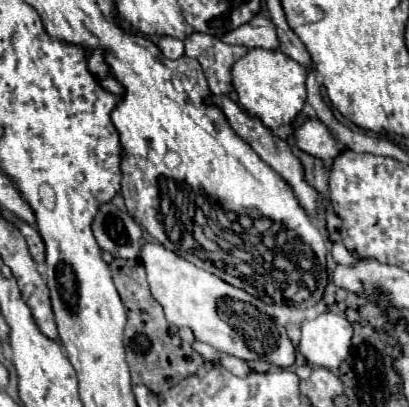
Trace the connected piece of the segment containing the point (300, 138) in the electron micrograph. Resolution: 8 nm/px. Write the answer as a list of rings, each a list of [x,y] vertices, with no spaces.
[[[309,119],[301,127],[297,127],[295,139],[303,151],[323,159],[327,167],[331,167],[333,159],[337,157],[335,137],[319,119]]]

